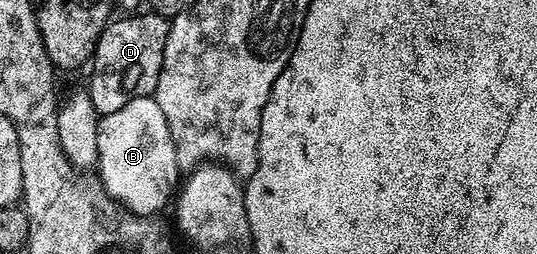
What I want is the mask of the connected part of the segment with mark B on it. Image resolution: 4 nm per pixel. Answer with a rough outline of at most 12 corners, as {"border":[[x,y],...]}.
{"border":[[155,96],[101,116],[107,193],[157,216],[180,181]]}

